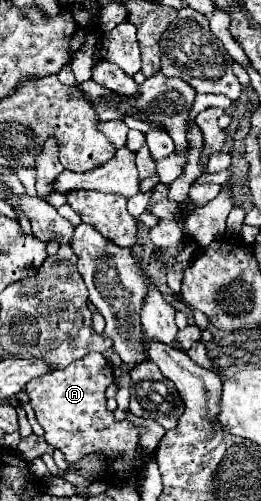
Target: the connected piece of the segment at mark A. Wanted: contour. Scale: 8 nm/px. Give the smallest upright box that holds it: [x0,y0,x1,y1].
[26,352,152,485]

